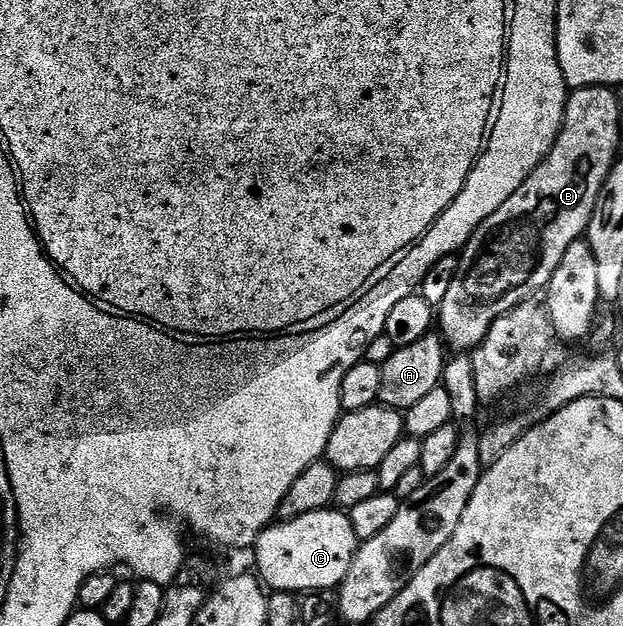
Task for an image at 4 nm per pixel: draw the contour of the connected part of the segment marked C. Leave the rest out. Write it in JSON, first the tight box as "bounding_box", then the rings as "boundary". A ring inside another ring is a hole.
{"bounding_box":[255,509,358,593],"boundary":[[[329,509],[306,513],[297,519],[273,522],[256,538],[255,570],[273,592],[328,593],[339,588],[348,575],[357,546],[358,540],[352,520],[343,510]]]}

